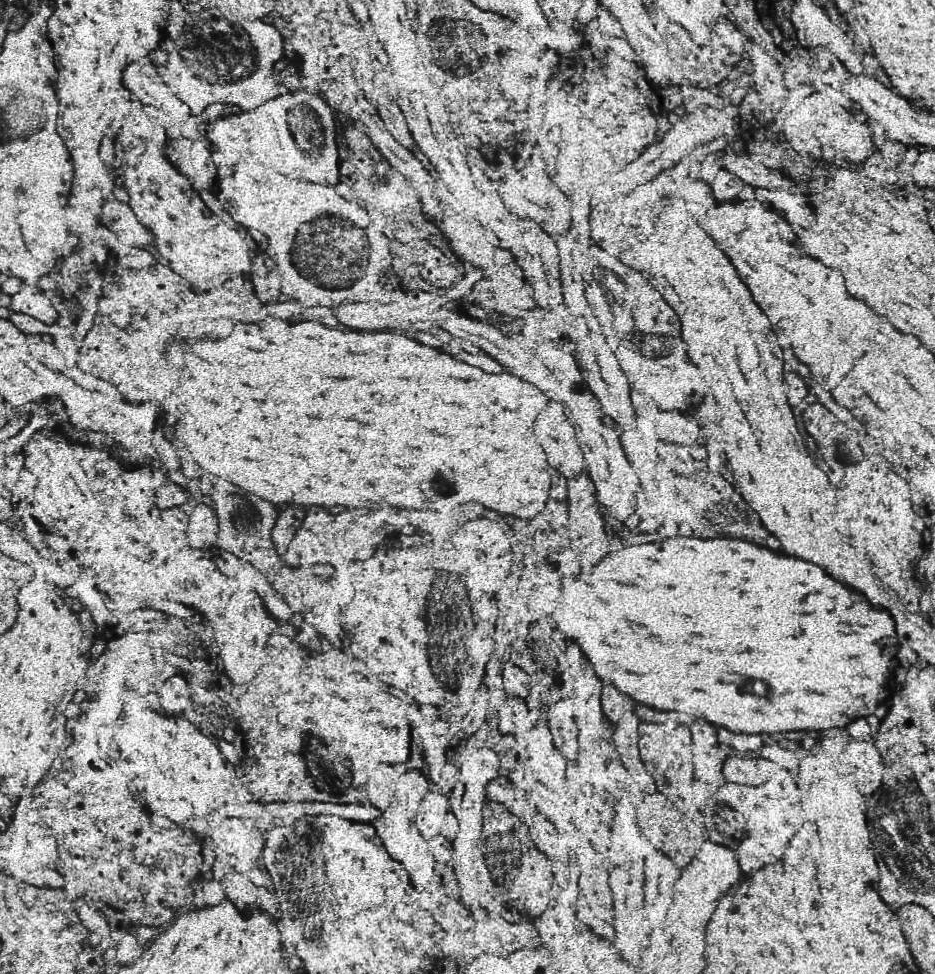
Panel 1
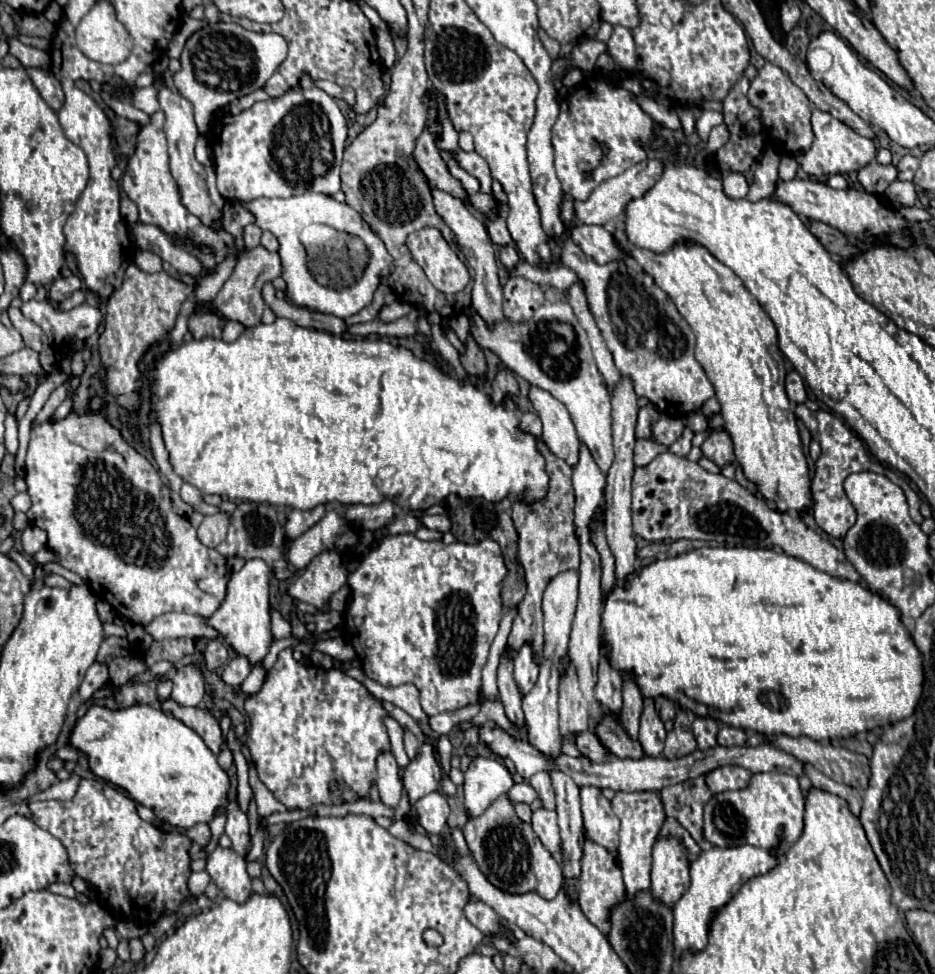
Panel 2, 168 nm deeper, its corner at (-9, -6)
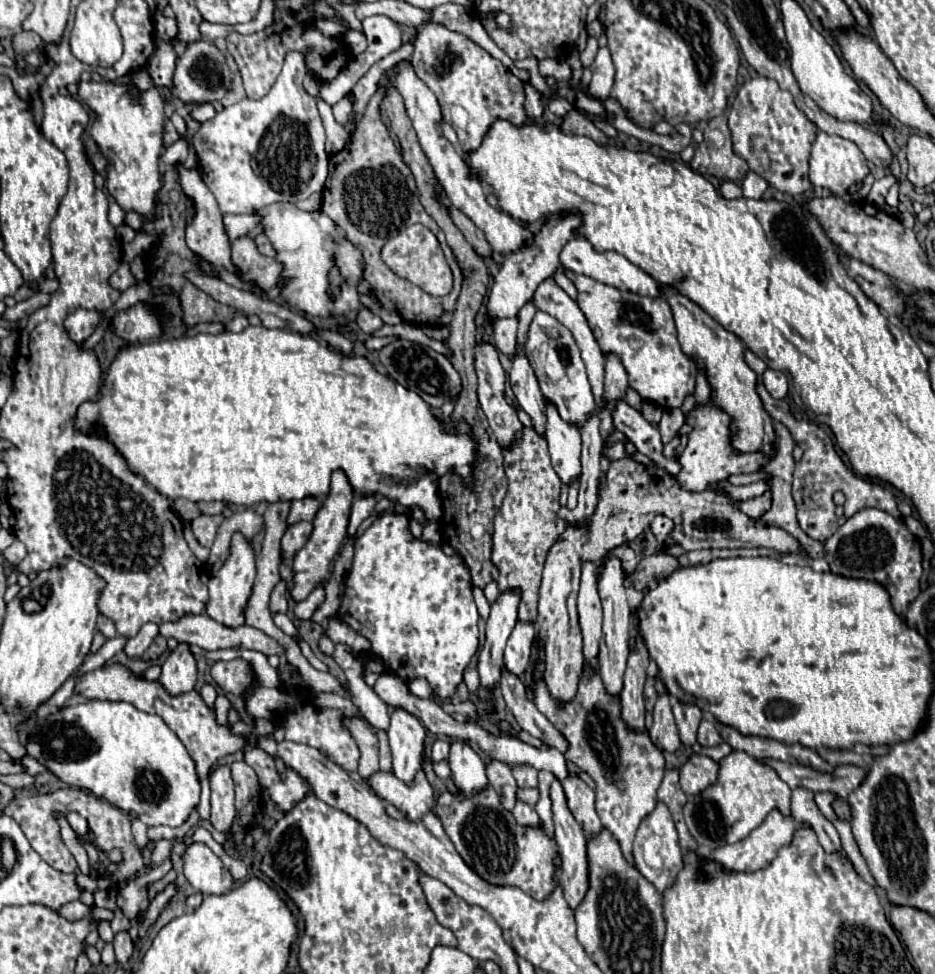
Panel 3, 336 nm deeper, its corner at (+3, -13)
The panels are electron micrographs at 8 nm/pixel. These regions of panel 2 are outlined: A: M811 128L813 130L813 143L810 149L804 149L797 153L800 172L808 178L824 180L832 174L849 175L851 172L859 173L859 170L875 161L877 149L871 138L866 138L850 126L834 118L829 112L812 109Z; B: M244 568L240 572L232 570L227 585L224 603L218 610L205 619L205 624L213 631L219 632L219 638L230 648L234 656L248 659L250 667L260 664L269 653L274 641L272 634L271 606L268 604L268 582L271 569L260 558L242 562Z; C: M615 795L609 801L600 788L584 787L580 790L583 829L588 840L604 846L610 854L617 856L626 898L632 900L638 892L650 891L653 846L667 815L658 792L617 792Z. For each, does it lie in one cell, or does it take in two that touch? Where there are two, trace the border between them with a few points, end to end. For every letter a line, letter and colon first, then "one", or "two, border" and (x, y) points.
A: one
B: one
C: two, border (611, 801), (611, 810), (620, 823), (617, 855)

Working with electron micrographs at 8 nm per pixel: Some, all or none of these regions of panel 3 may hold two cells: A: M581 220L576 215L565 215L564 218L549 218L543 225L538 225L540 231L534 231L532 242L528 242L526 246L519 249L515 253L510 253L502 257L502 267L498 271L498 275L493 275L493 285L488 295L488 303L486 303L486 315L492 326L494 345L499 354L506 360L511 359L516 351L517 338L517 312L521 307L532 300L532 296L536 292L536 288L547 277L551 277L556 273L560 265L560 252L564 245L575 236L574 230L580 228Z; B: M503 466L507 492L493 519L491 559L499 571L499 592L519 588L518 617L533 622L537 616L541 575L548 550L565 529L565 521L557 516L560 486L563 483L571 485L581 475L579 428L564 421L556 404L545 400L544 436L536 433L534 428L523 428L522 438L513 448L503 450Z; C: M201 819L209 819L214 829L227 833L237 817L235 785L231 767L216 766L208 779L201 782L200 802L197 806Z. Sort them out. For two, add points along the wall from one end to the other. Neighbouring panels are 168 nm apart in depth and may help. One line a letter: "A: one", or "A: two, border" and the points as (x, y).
A: two, border (516, 317), (496, 317), (490, 321)
B: two, border (542, 436), (546, 441), (551, 466), (562, 483)
C: two, border (208, 779), (210, 790), (209, 818)

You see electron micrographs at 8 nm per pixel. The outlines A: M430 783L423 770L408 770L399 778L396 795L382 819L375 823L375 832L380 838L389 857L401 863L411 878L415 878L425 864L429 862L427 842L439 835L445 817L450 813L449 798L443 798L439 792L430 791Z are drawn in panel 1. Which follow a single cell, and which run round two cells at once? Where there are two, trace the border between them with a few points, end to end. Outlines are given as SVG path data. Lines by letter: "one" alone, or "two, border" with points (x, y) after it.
A: two, border (429, 790), (422, 798), (415, 816), (418, 832), (427, 841)

